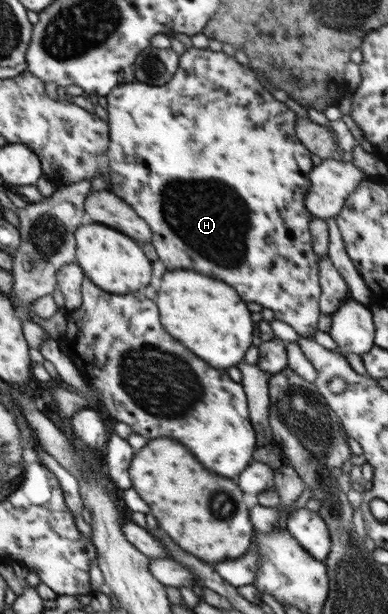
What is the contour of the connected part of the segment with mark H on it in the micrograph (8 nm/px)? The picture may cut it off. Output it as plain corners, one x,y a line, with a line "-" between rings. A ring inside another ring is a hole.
189,46
179,57
177,72
166,85
155,86
136,81
117,86
106,95
109,126
109,139
106,154
111,177
111,189
125,203
128,203
146,222
153,237
151,243
157,249
159,259
167,269
195,269
203,275
211,275
227,285
235,287
246,303
259,303
275,314
275,320
293,327
298,335
312,339
318,329
321,286
319,281
319,259
312,248
310,221
312,213
306,208
306,197
310,193
309,179
314,163
312,153
301,143
296,134
297,115
273,96
272,89
263,83
249,65
240,65
235,58
227,56
222,50
215,52
195,49

